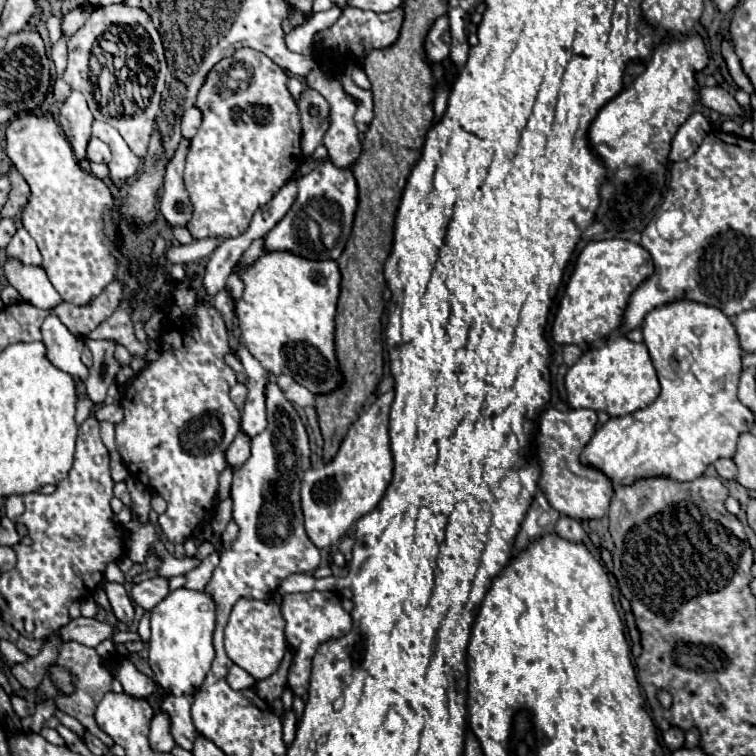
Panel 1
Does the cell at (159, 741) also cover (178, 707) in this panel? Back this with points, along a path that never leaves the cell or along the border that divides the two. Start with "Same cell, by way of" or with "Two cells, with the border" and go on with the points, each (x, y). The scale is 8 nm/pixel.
Two cells, with the border (160, 711), (163, 711), (164, 713), (168, 714), (170, 720), (170, 733), (172, 734), (173, 740), (175, 741), (176, 745)

